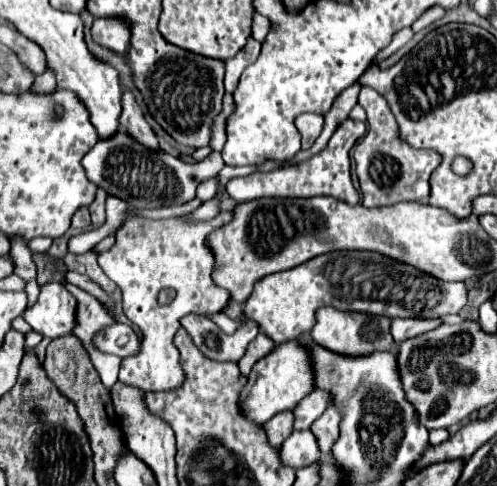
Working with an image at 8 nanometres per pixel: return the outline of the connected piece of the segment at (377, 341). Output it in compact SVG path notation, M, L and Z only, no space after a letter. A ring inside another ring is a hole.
M320 308L316 312L316 326L310 332L310 338L324 346L326 350L332 350L336 354L344 356L364 356L380 350L394 352L396 342L390 334L390 320L384 316L368 316L360 312L340 312L336 308Z

